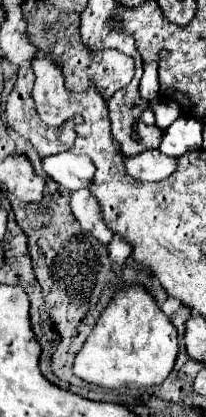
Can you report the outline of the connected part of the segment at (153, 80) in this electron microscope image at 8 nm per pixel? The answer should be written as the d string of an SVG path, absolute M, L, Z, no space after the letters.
M155 61L145 63L143 69L145 69L145 73L143 73L143 79L139 85L139 95L141 95L141 99L151 101L153 97L157 97L157 91L159 91L158 64Z

